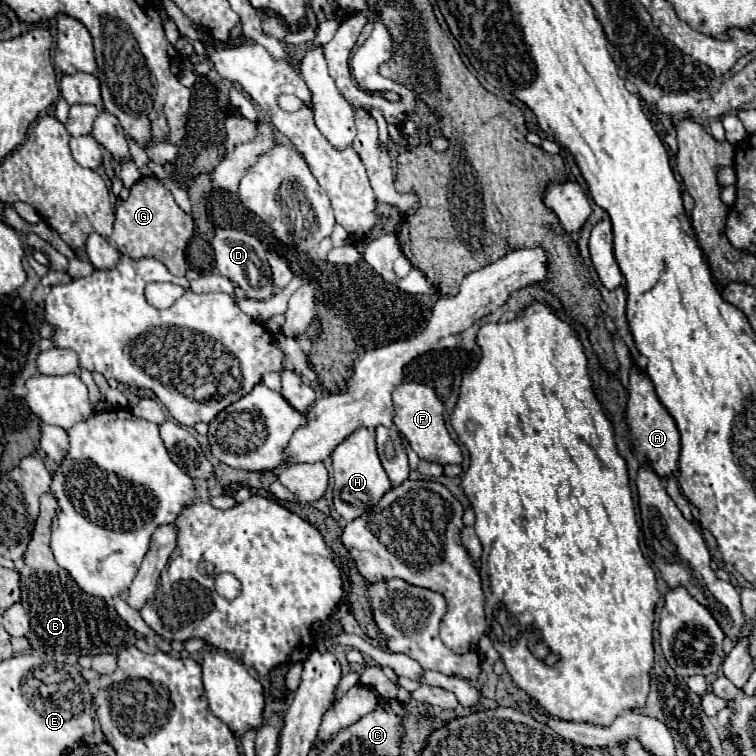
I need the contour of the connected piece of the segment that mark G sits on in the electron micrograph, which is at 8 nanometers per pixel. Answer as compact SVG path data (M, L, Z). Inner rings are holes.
M142 177L130 189L130 197L116 207L116 223L112 235L108 237L108 243L114 249L118 249L124 257L130 259L154 257L162 261L172 275L184 275L188 271L184 251L190 237L192 217L176 205L172 193L162 185L160 179Z

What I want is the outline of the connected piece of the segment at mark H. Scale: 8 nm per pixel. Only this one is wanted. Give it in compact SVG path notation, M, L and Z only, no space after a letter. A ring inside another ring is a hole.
M358 429L354 435L344 439L332 453L334 465L334 509L344 523L358 519L362 513L370 511L382 497L392 489L392 483L378 459L374 433L368 429Z

